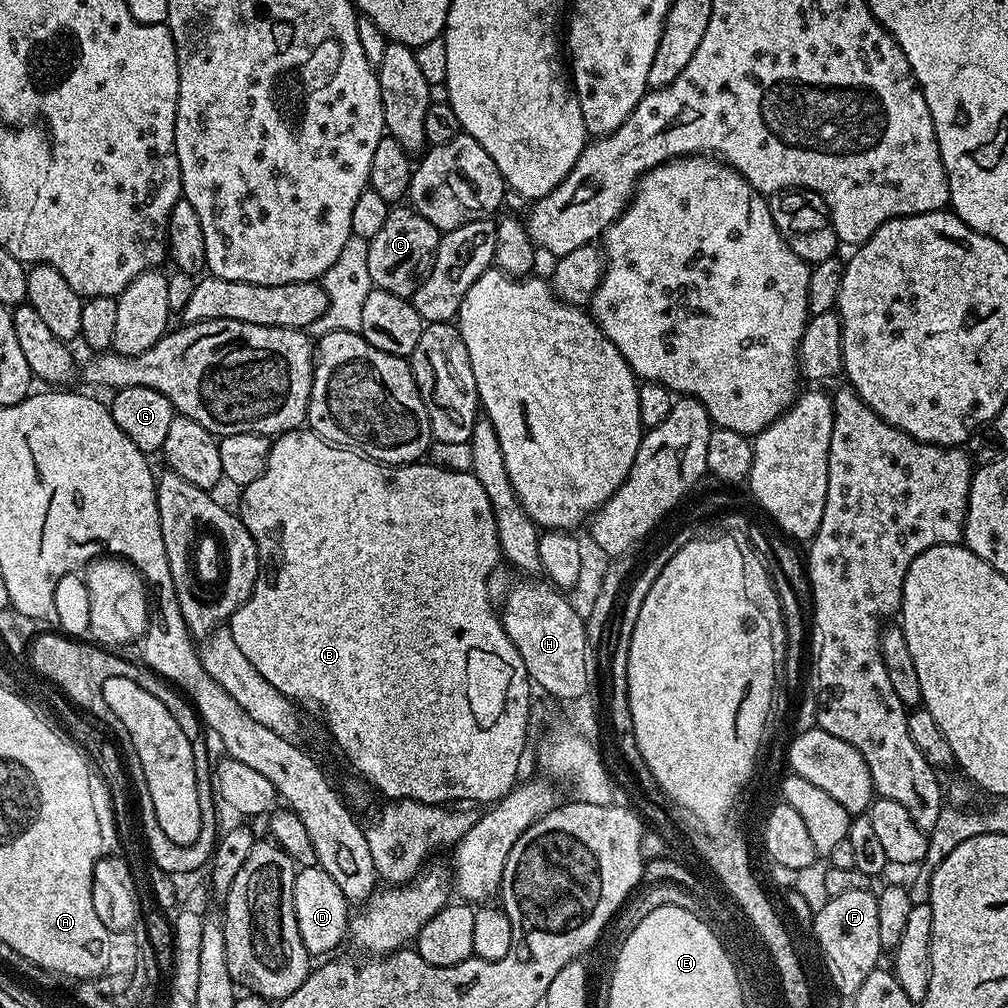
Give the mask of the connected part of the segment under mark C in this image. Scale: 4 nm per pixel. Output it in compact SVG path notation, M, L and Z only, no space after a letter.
M411 206L393 207L382 230L378 230L378 234L368 241L368 265L373 288L381 288L405 298L411 297L418 287L416 267L435 253L441 235L442 232L426 220L424 213L417 212Z

